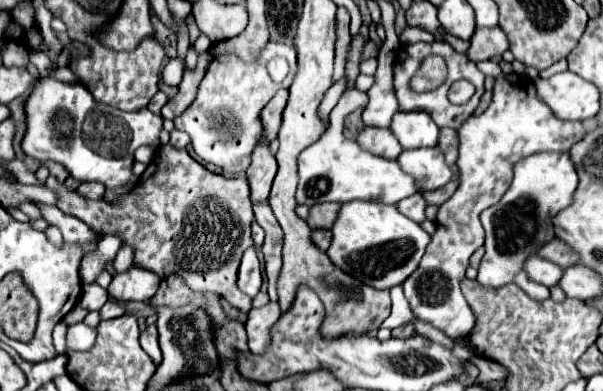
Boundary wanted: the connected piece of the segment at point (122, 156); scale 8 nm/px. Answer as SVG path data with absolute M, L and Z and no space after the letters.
M39 79L37 87L25 103L27 133L23 151L43 161L59 161L79 181L99 181L107 189L133 185L137 177L131 173L133 153L141 145L159 145L163 119L147 107L137 111L121 111L99 103L93 95L75 83L57 79Z

